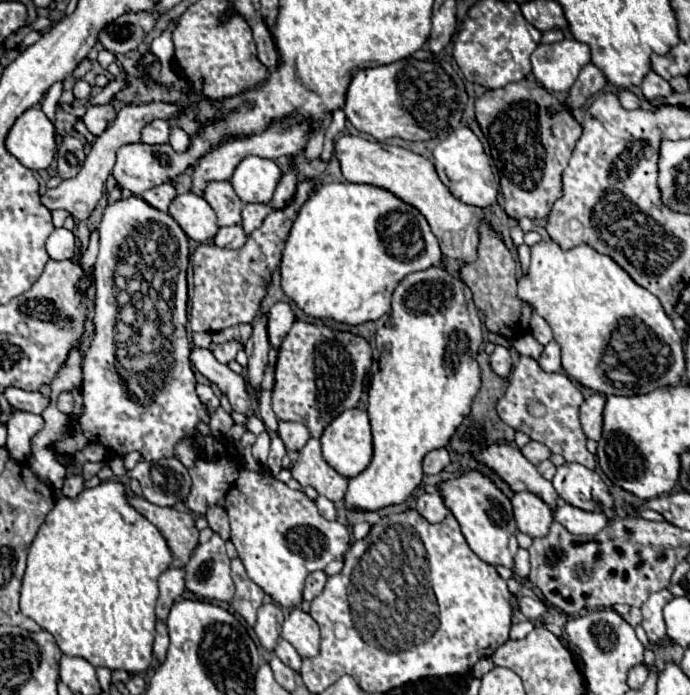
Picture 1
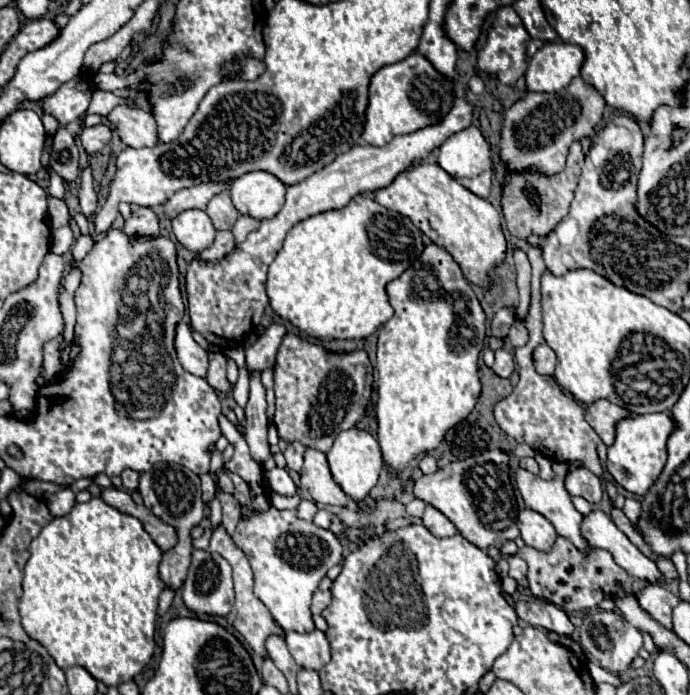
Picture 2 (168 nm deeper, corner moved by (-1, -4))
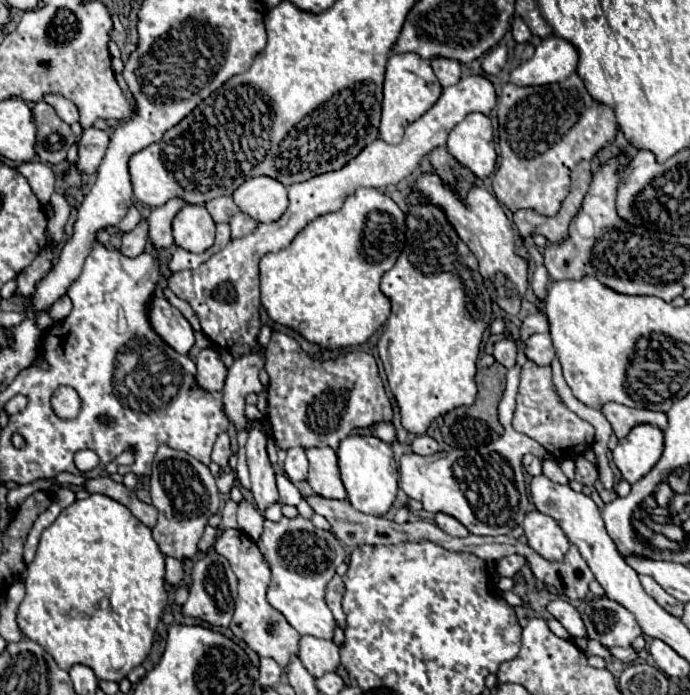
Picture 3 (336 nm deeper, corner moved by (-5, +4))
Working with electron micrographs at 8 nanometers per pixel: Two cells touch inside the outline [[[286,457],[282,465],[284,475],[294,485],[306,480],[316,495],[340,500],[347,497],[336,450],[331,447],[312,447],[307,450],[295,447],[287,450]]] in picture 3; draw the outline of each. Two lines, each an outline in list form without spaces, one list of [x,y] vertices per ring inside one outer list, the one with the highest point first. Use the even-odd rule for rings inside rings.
[[[295,447],[287,450],[287,458],[283,467],[284,475],[286,475],[294,485],[305,481],[308,476],[309,462],[306,457],[306,450],[301,447]]]
[[[312,447],[306,450],[308,476],[306,481],[321,497],[343,500],[347,491],[340,477],[336,450],[331,447]]]

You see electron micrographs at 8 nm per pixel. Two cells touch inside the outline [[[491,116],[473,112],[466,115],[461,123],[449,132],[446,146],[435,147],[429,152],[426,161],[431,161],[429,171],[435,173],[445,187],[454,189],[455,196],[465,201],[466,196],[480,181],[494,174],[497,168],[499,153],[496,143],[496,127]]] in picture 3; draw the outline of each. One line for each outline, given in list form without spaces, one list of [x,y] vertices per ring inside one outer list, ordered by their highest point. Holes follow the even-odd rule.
[[[473,112],[455,125],[446,140],[447,150],[456,161],[478,177],[479,181],[494,174],[499,153],[496,127],[491,116]]]
[[[447,146],[435,147],[429,152],[426,161],[431,161],[429,171],[435,173],[445,187],[454,189],[460,201],[465,201],[469,191],[480,184],[478,177],[469,168],[450,155]]]

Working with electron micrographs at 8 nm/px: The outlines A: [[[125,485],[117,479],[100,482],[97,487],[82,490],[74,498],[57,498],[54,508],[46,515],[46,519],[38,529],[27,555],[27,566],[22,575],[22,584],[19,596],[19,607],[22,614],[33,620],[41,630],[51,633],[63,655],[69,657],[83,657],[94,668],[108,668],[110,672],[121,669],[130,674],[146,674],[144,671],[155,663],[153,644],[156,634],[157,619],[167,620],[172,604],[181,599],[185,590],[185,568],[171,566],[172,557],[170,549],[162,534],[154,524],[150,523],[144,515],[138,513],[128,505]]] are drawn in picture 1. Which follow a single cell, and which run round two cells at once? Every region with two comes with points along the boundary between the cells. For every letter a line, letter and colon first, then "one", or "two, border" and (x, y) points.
A: two, border (171, 567), (166, 568), (157, 577), (158, 595), (154, 607), (157, 618)

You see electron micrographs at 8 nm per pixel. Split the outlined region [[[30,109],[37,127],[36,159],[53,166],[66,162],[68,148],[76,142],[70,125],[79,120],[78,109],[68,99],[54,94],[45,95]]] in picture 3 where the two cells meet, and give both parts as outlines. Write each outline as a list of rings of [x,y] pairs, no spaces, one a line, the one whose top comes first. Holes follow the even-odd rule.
[[[47,94],[44,96],[44,101],[47,104],[54,107],[57,116],[65,121],[67,125],[73,125],[76,121],[79,120],[78,109],[75,108],[75,105],[60,95]]]
[[[44,99],[32,104],[30,109],[32,120],[37,127],[36,159],[53,166],[66,162],[68,148],[76,142],[70,125],[61,120],[54,107]]]

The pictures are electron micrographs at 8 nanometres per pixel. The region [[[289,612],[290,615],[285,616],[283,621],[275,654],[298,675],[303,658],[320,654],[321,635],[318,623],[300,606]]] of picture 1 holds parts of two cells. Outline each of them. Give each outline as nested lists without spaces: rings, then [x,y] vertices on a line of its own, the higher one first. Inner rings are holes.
[[[300,606],[289,612],[282,624],[281,638],[291,643],[303,658],[316,657],[321,645],[318,623]]]
[[[280,638],[280,640],[278,640],[275,654],[278,656],[280,661],[283,661],[284,664],[288,665],[288,667],[294,671],[294,674],[299,674],[302,667],[303,657],[297,653],[291,643],[288,643],[285,639]]]

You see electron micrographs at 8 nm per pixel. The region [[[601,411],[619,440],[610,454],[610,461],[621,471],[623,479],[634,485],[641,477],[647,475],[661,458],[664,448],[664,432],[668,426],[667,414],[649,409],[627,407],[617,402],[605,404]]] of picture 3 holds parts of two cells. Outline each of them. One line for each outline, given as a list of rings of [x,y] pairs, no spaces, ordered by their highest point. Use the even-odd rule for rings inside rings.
[[[609,402],[601,408],[604,417],[613,428],[618,439],[624,439],[636,425],[648,424],[665,432],[668,426],[667,414],[649,409],[627,407],[617,402]]]
[[[641,424],[631,429],[610,454],[610,461],[621,471],[623,479],[634,485],[647,475],[661,458],[664,432],[657,427]]]

